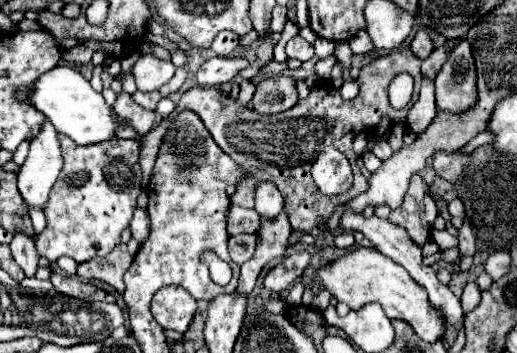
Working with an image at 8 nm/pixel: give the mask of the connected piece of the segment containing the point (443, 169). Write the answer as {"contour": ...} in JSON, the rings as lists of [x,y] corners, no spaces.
{"contour":[[[437,152],[433,156],[433,168],[435,168],[435,172],[441,178],[449,180],[449,182],[455,182],[461,176],[461,172],[463,172],[463,168],[467,164],[469,164],[469,156],[461,156],[459,152],[453,152],[453,154]]]}

